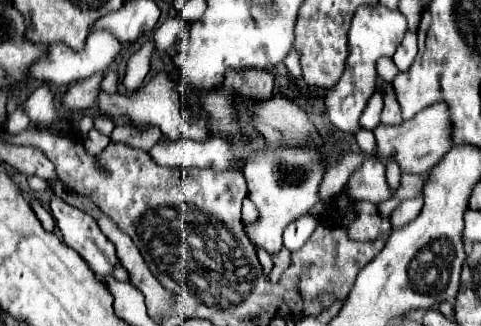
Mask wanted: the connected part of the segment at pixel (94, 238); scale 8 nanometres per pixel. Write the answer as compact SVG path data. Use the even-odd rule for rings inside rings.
M58 197L52 199L50 211L64 243L76 249L76 253L82 255L82 259L90 265L90 269L94 269L94 273L110 275L120 261L116 257L115 246L104 237L96 221L88 213L70 207Z

